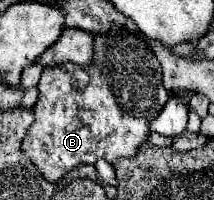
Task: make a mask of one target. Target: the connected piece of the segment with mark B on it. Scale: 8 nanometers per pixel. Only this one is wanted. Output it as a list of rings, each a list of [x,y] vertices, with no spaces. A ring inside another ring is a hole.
[[[113,24],[107,34],[93,32],[93,40],[95,50],[93,62],[89,66],[77,68],[75,64],[61,64],[45,68],[37,86],[39,100],[33,106],[35,122],[23,138],[21,150],[51,182],[59,182],[61,176],[79,164],[95,164],[97,158],[113,162],[121,156],[133,156],[137,146],[141,146],[149,134],[149,120],[161,112],[169,98],[161,84],[161,68],[157,68],[157,60],[153,60],[153,52],[149,52],[147,40],[143,36],[123,30],[121,24]],[[77,70],[85,70],[89,80],[75,80]]]

